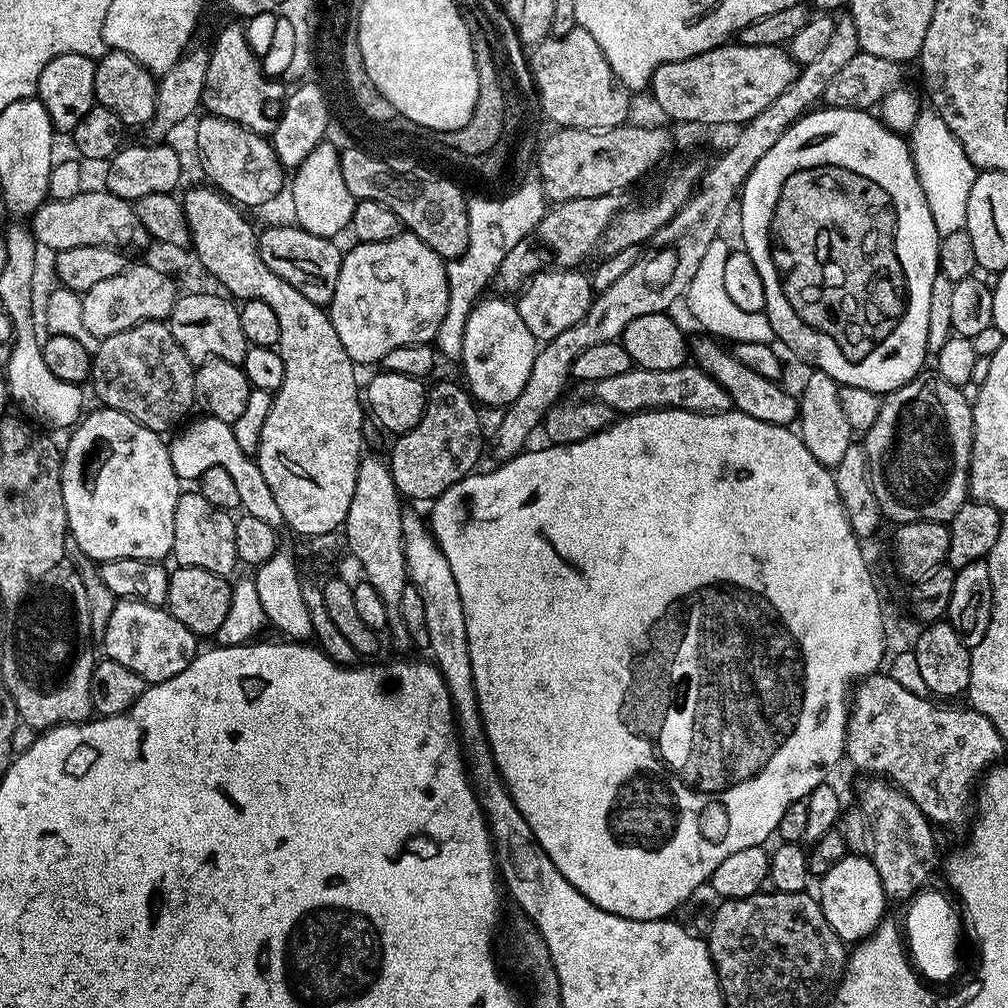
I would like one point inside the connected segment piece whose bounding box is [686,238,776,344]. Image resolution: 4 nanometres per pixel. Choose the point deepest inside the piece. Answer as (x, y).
(721, 318)

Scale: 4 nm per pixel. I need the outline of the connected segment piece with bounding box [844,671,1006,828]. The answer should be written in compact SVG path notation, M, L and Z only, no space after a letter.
M883 671L865 676L855 685L850 696L850 711L844 751L847 763L852 763L860 774L871 774L896 785L922 810L933 825L944 828L960 828L969 823L974 808L974 789L989 768L993 767L1006 752L1006 745L994 730L994 722L971 706L965 708L943 708L943 703L928 696L910 694L906 686L894 682L890 674Z

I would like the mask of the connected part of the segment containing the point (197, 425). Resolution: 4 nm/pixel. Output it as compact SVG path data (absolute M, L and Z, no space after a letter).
M203 415L202 418L190 423L184 430L179 429L169 441L168 453L174 472L182 482L197 481L201 475L211 467L222 467L232 477L237 491L240 495L241 509L247 515L254 515L261 518L279 529L284 524L282 512L270 486L263 477L259 463L246 453L235 441L233 428L230 424L222 422L210 415Z

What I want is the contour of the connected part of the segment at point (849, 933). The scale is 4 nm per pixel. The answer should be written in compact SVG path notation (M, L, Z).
M849 854L844 856L826 874L819 877L820 892L818 899L822 914L826 914L826 922L838 934L838 938L845 942L859 942L867 938L870 933L885 919L884 904L886 897L884 887L878 878L878 870L874 870L871 859L864 854Z

